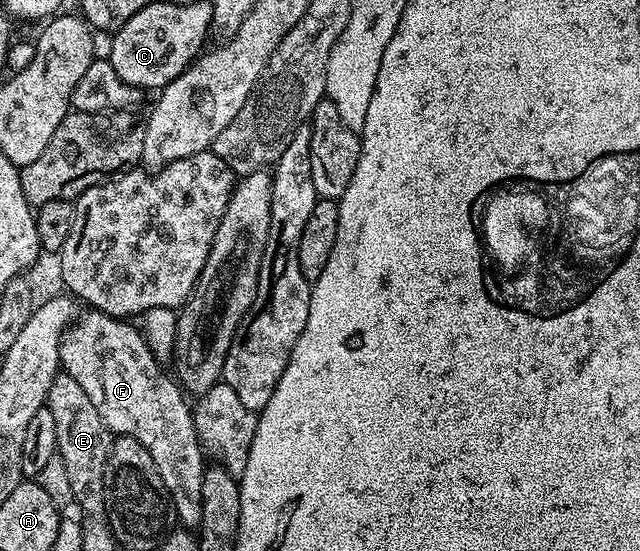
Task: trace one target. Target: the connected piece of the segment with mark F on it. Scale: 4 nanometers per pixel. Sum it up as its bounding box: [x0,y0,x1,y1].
[59,309,205,529]

